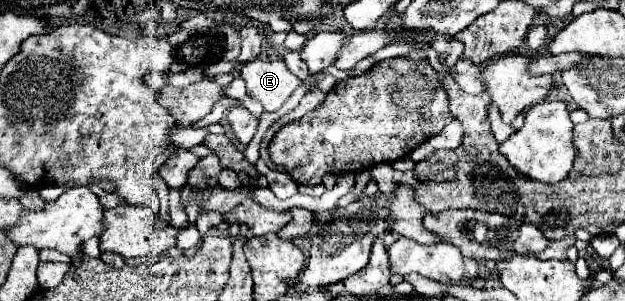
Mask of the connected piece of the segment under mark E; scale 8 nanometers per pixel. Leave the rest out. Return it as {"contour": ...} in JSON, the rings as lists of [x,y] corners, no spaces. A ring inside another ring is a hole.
{"contour":[[[279,55],[241,63],[239,77],[247,83],[247,95],[257,99],[263,111],[277,111],[299,85],[299,79],[285,67]]]}

